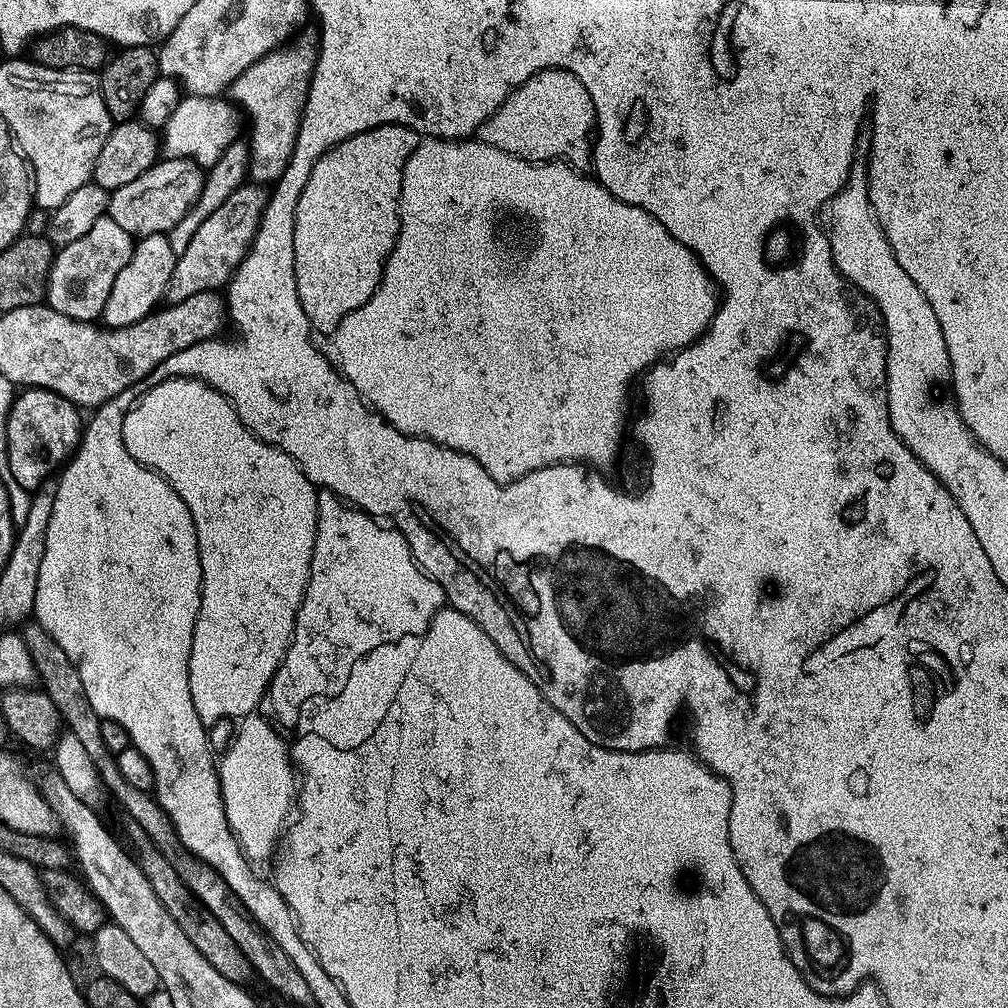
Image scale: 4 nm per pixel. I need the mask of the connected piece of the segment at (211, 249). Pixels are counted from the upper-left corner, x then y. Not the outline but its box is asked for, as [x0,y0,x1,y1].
[167,182,269,304]

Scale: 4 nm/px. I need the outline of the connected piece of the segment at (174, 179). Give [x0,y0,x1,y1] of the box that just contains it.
[107,159,205,238]

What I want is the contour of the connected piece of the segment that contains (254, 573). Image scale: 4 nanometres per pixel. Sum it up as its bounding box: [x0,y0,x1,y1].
[123,377,319,726]

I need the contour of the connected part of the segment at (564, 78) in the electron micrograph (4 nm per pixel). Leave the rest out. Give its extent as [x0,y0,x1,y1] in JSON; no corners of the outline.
[477,68,596,171]

